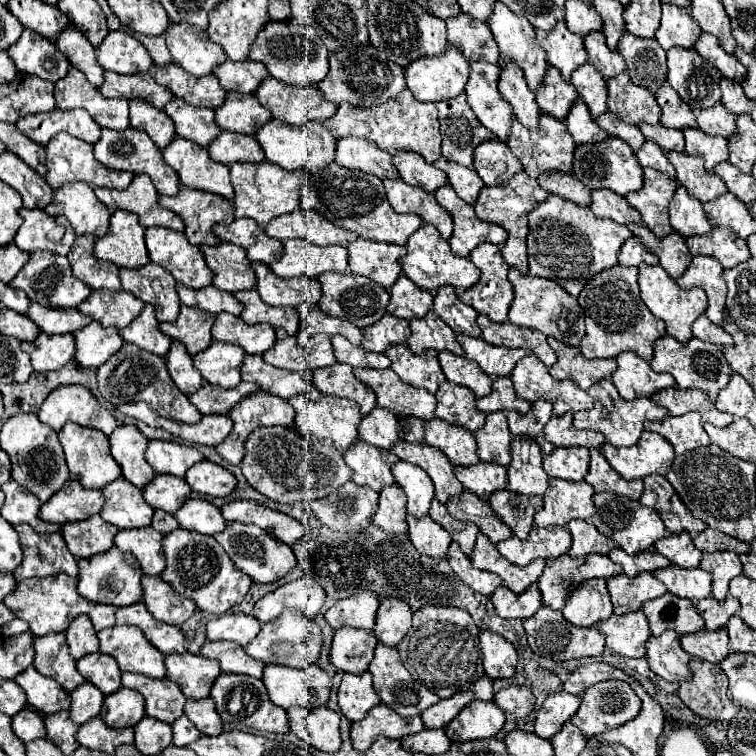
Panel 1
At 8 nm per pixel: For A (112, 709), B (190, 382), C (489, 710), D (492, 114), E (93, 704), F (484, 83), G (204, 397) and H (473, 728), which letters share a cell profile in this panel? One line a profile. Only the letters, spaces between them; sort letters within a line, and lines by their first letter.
A
B
C H
D F
E
G

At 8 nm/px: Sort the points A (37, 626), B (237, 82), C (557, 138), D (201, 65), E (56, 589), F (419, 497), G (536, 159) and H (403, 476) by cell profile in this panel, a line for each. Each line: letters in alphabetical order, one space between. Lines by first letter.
A E
B
C G
D
F H

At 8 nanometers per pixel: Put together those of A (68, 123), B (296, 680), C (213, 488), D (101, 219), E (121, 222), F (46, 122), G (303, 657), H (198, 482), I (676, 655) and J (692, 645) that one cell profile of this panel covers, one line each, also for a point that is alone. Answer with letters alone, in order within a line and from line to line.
A F
B
C H
D
E
G
I
J

